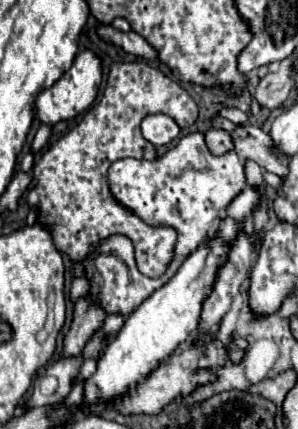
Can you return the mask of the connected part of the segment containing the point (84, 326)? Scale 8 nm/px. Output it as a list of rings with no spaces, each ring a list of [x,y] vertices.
[[[80,298],[74,304],[74,318],[70,324],[70,330],[64,336],[64,348],[62,348],[62,356],[78,356],[84,348],[84,344],[88,342],[88,338],[100,328],[100,324],[104,322],[106,314],[100,306],[88,302],[86,298]]]

